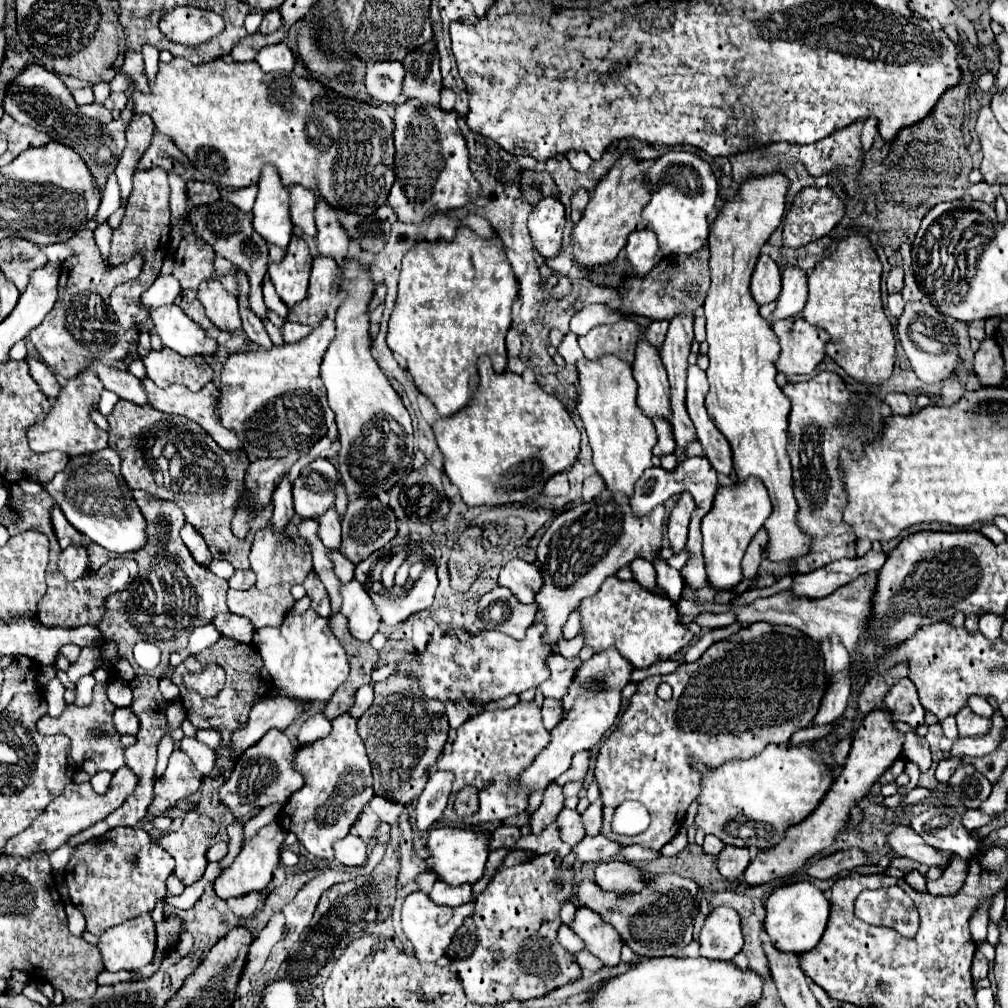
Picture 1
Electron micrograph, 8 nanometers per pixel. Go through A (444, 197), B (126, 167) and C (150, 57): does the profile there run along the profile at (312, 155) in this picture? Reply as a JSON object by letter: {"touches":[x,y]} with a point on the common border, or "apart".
{"A":{"touches":[394,159]},"B":{"touches":[148,115]},"C":{"touches":[156,73]}}

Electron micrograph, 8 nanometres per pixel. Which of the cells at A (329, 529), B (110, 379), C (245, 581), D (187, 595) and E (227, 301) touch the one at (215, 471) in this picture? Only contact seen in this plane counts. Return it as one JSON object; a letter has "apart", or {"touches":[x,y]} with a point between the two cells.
{"A":"apart","B":{"touches":[132,402]},"C":{"touches":[243,569]},"D":{"touches":[163,499]},"E":"apart"}

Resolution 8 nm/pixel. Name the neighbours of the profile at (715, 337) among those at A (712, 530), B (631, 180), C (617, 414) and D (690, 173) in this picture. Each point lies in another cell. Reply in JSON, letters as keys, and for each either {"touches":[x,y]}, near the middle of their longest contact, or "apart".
{"A":{"touches":[766,491]},"B":"apart","C":"apart","D":{"touches":[709,223]}}

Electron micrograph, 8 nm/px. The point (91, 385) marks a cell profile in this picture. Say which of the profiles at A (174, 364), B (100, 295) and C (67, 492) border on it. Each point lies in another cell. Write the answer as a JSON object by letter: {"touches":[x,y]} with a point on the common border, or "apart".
{"A":"apart","B":{"touches":[78,374]},"C":{"touches":[88,452]}}

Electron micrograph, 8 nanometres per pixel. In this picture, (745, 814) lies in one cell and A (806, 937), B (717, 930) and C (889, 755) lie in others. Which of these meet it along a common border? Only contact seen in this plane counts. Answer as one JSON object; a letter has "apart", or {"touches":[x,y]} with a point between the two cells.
{"A":"apart","B":"apart","C":{"touches":[799,821]}}

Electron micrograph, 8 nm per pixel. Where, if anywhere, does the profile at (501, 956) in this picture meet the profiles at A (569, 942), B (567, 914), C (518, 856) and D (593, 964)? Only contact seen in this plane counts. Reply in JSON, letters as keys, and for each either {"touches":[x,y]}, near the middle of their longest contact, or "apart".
{"A":{"touches":[560,944]},"B":{"touches":[559,910]},"C":{"touches":[517,863]},"D":{"touches":[577,963]}}

